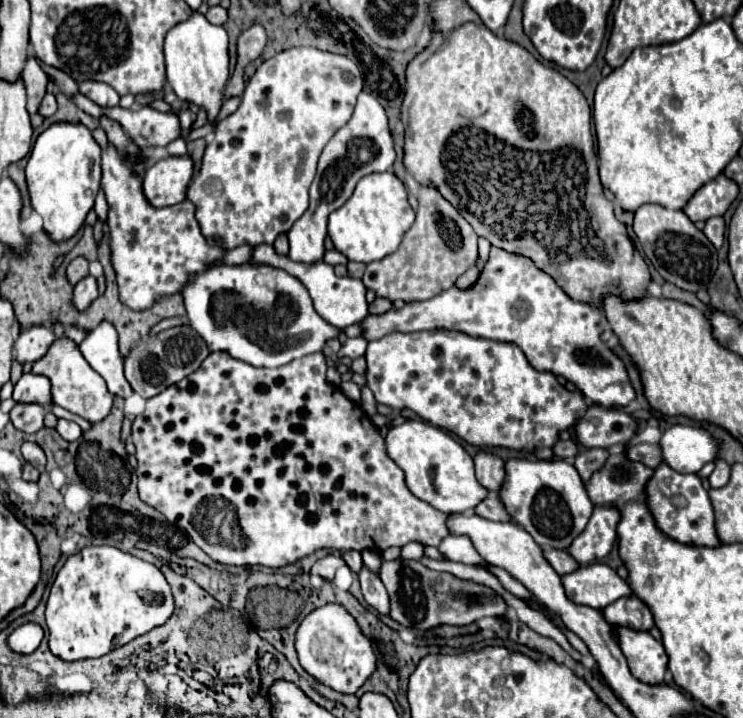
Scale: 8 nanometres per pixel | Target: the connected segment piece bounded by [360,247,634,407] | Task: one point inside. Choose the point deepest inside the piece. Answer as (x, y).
(514, 301)

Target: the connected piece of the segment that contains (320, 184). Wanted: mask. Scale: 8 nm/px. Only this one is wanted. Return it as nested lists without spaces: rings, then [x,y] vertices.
[[[362,91],[352,119],[342,129],[336,131],[336,135],[326,143],[326,147],[320,155],[318,173],[310,187],[310,207],[288,231],[288,241],[290,241],[288,257],[292,261],[300,261],[300,263],[322,261],[324,253],[326,253],[324,239],[328,235],[328,231],[326,231],[328,215],[334,209],[342,207],[352,197],[356,183],[364,175],[374,173],[374,171],[390,171],[394,159],[396,159],[396,151],[394,151],[392,135],[388,129],[388,115],[376,97]]]

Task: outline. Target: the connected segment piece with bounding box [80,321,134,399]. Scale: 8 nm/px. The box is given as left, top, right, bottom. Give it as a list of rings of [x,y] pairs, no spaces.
[[[102,321],[86,335],[86,339],[80,343],[80,351],[90,367],[104,377],[110,393],[124,399],[134,393],[124,379],[124,359],[118,351],[116,329],[108,321]]]

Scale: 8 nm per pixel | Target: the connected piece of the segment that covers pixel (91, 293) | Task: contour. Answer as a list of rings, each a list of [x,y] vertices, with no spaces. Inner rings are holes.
[[[84,277],[80,283],[74,285],[74,295],[72,295],[72,307],[80,313],[84,313],[84,309],[88,309],[88,305],[92,305],[92,301],[98,297],[98,289],[96,289],[96,279],[94,277]]]

